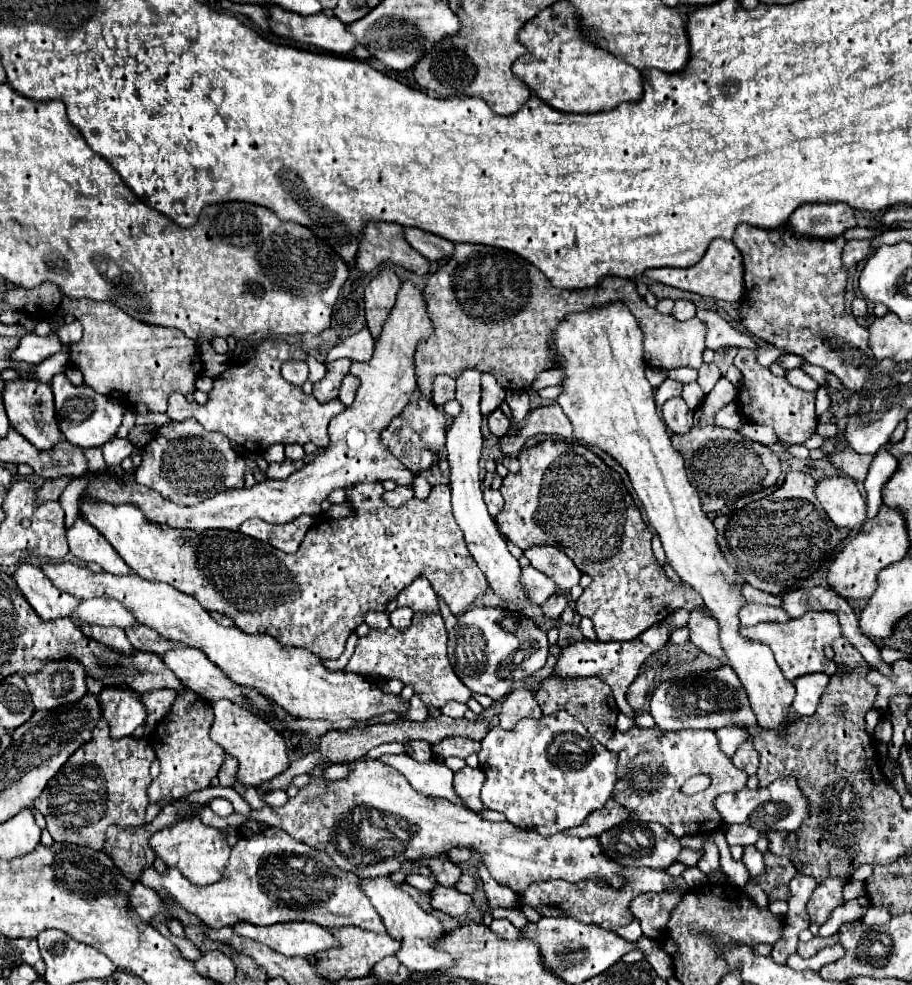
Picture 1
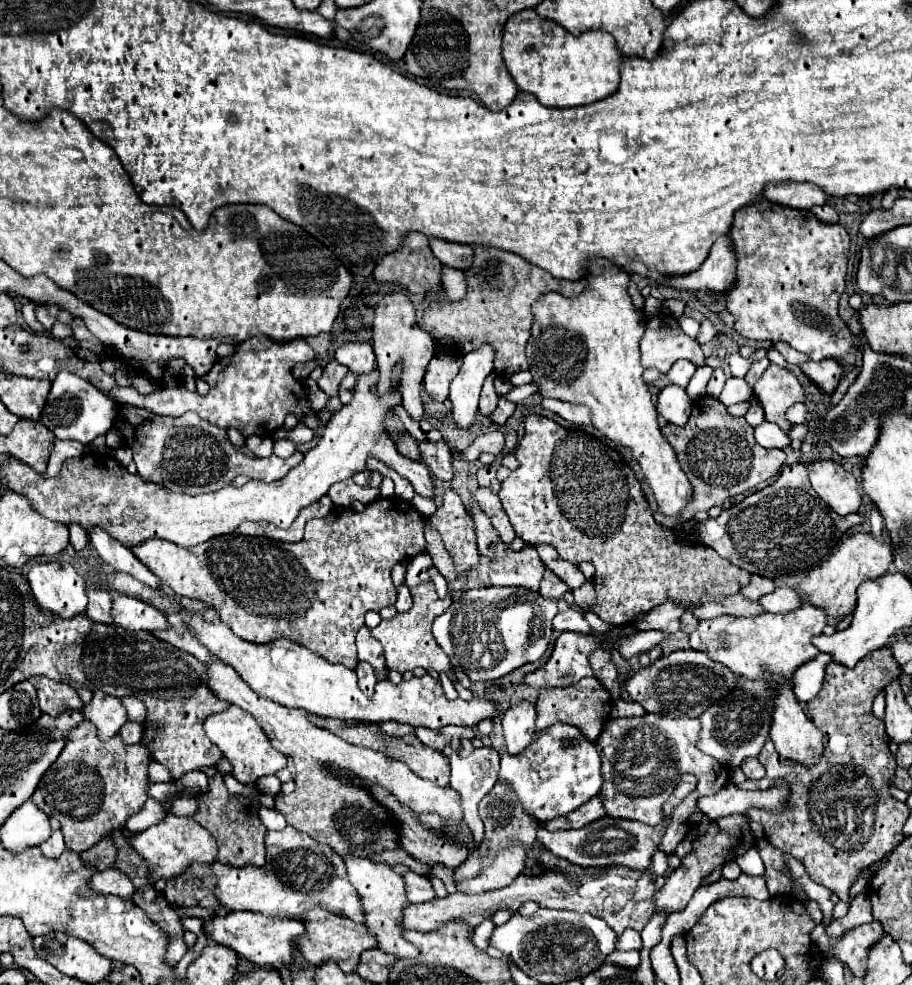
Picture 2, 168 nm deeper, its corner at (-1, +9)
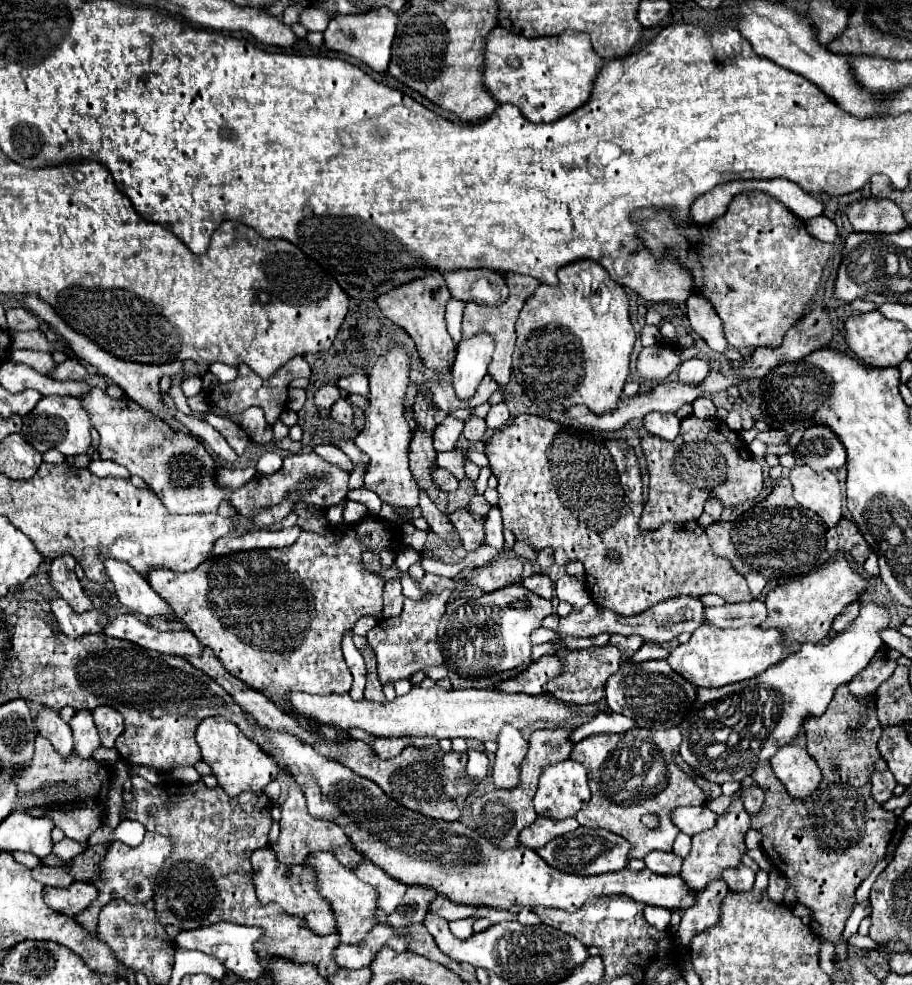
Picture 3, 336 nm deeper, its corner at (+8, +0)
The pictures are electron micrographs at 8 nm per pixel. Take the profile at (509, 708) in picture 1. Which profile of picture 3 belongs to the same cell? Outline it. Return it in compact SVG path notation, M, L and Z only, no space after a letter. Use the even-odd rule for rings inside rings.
M505 725L497 737L497 759L493 767L493 779L495 787L515 787L517 785L517 767L521 765L521 759L525 757L527 741L523 739L521 731Z

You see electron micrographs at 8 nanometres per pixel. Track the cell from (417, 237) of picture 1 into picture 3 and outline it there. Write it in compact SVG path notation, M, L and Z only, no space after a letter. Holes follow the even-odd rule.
M455 269L441 273L449 293L461 301L501 305L507 299L507 285L499 273L491 269Z

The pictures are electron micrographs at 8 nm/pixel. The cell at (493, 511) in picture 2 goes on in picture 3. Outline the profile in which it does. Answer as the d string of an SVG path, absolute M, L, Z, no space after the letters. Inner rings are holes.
M467 507L451 513L449 519L451 519L451 523L457 527L457 531L459 531L459 535L461 535L461 541L463 541L463 545L465 545L467 551L473 551L473 549L477 549L479 545L483 545L485 525L483 525L481 519L475 519L473 513L471 513Z

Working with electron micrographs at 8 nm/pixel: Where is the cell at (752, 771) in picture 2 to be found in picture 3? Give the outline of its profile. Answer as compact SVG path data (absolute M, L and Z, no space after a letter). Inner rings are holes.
M753 785L753 787L745 789L745 791L741 791L741 797L743 797L743 805L745 805L747 813L755 815L761 809L761 803L763 803L765 795L763 795L763 791L761 791L759 785Z

